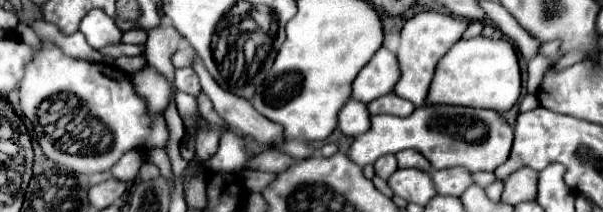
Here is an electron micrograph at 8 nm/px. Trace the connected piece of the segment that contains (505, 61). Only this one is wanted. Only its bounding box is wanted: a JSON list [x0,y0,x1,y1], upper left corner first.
[427,39,521,111]

